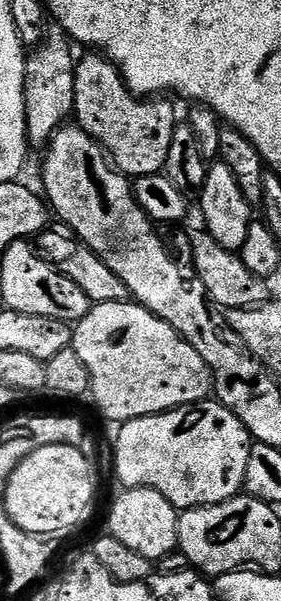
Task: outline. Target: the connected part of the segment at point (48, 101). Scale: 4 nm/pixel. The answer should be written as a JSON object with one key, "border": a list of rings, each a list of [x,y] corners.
{"border":[[[49,27],[42,43],[33,47],[26,59],[26,130],[33,149],[43,149],[65,127],[64,119],[73,115],[76,60],[68,44],[70,40],[63,28]]]}

